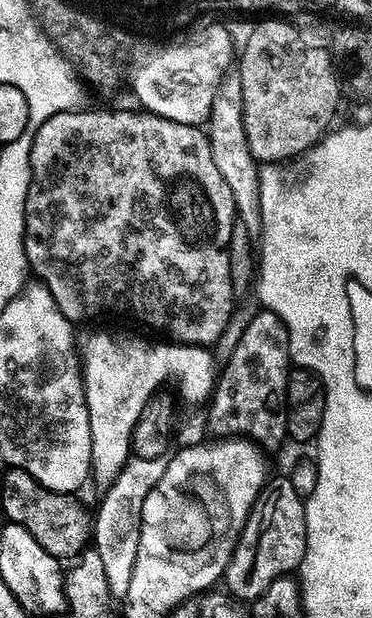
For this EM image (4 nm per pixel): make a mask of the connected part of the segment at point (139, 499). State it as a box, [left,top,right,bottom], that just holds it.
[93,453,168,598]

